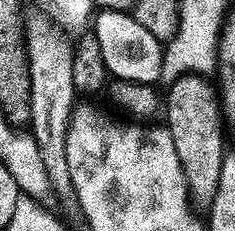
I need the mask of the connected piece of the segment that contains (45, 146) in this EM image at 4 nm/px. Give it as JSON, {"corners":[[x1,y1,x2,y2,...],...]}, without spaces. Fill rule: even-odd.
{"corners":[[44,16,25,21,25,54,29,57,31,75,31,132,39,147,50,183,62,202,76,202,77,192,71,183,71,167,67,167,65,136,69,130,69,115,75,107,72,83,73,50,60,37,58,26]]}

